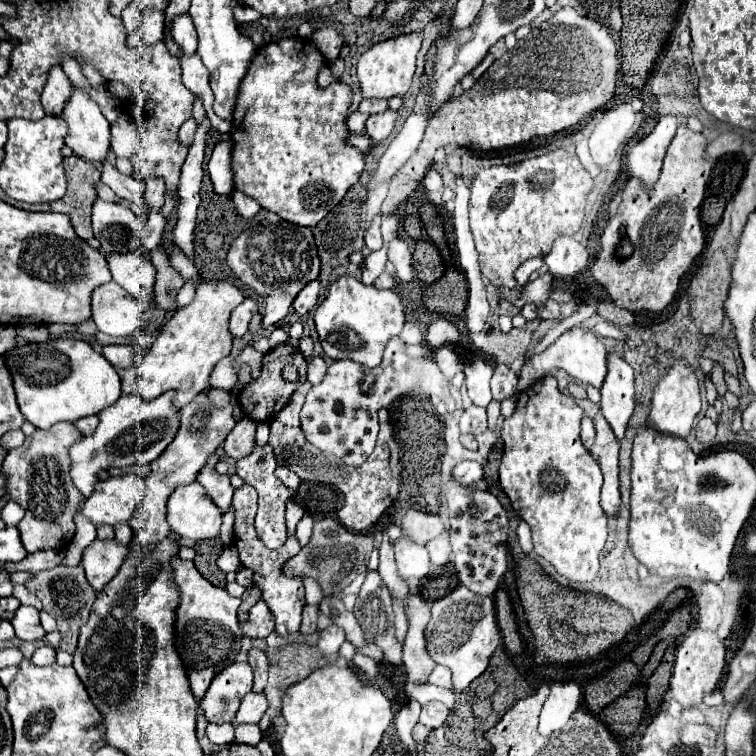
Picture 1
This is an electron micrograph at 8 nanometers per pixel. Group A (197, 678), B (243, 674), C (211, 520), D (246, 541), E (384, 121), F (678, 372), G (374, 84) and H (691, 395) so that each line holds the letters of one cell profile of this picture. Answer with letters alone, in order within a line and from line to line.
A
B
C
D
E
F H
G

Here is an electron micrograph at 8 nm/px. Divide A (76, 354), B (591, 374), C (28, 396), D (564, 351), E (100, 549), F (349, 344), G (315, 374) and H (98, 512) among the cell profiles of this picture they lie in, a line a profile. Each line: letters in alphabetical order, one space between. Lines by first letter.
A C
B D
E
F
G
H

